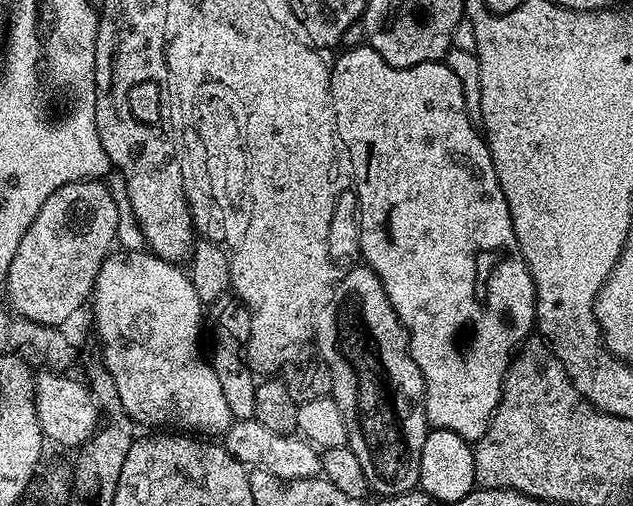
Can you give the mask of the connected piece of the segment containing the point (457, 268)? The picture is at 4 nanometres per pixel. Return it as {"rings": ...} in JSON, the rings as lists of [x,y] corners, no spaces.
{"rings":[[[368,44],[361,45],[358,49],[345,49],[337,57],[337,62],[332,62],[331,72],[329,75],[329,90],[333,96],[333,110],[335,111],[335,119],[337,120],[337,133],[341,136],[341,142],[345,144],[345,149],[349,152],[349,158],[353,164],[353,185],[357,194],[357,212],[360,216],[360,250],[359,257],[368,268],[374,269],[377,272],[377,278],[383,283],[383,291],[387,295],[387,299],[391,303],[391,307],[395,311],[395,315],[403,323],[405,333],[409,337],[409,353],[415,359],[415,363],[419,367],[419,371],[423,375],[423,383],[425,384],[425,418],[429,421],[433,429],[446,429],[447,431],[455,431],[455,435],[459,435],[463,440],[475,443],[487,431],[487,427],[491,423],[493,413],[497,410],[497,404],[501,398],[501,388],[505,382],[505,372],[509,370],[509,364],[513,362],[514,356],[519,346],[534,332],[535,322],[537,319],[537,297],[533,294],[533,280],[531,279],[525,260],[521,254],[519,243],[515,239],[515,227],[511,223],[511,211],[507,207],[507,199],[501,190],[499,179],[495,175],[495,167],[493,160],[489,154],[489,147],[485,143],[484,136],[479,132],[478,126],[469,118],[469,105],[465,102],[465,85],[461,82],[461,77],[453,69],[448,69],[445,63],[441,61],[428,61],[422,65],[416,65],[410,69],[396,69],[391,67],[376,53],[375,50],[369,48]]]}

